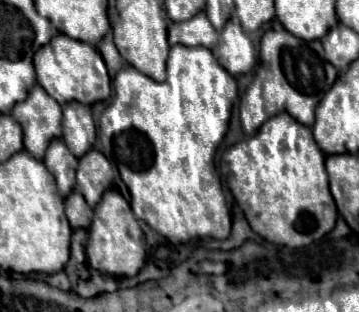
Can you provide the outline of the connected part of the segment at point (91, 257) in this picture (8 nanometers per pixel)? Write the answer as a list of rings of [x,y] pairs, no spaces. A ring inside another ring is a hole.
[[[115,190],[103,194],[101,202],[95,206],[95,218],[89,228],[89,242],[87,242],[87,260],[89,264],[109,276],[135,276],[147,258],[147,244],[143,240],[143,232],[139,222],[135,220],[129,202]]]

